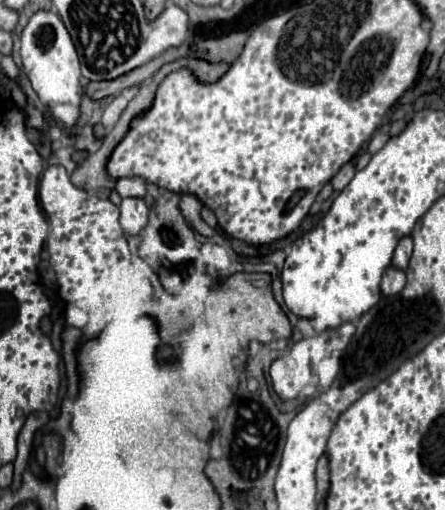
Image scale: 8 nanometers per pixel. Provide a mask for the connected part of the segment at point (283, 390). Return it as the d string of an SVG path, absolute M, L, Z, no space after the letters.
M345 323L345 325L341 325L341 329L331 329L329 333L319 333L315 337L301 339L299 343L293 345L293 349L289 353L291 359L295 361L295 367L291 367L291 369L281 359L273 361L273 365L271 365L271 381L273 381L273 389L277 391L277 395L283 397L283 399L295 399L297 393L301 391L301 387L311 385L311 383L317 383L317 365L319 365L319 361L325 355L329 355L331 349L343 351L347 347L351 335L353 335L353 329L355 329L353 323Z

